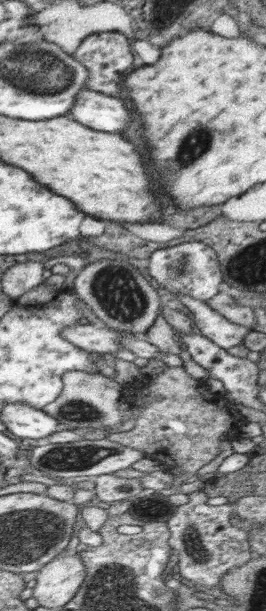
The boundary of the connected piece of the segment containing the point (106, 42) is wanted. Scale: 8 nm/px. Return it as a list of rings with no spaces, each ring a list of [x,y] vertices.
[[[110,31],[87,36],[73,52],[73,57],[80,61],[80,64],[83,64],[88,71],[86,88],[116,97],[122,78],[128,76],[128,70],[134,62],[132,53],[130,40],[120,32]]]

